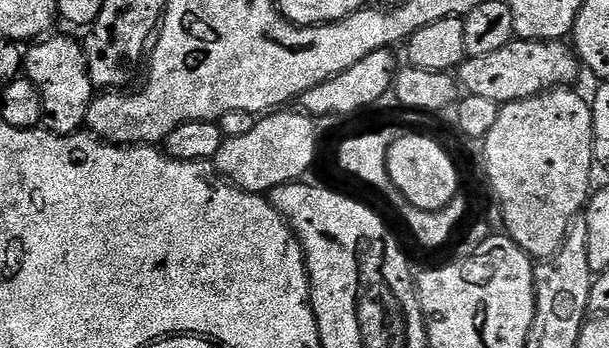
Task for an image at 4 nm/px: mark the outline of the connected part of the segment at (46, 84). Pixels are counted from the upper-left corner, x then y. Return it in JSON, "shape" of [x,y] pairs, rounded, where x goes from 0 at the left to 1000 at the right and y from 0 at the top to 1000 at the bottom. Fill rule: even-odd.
{"shape":[[[77,103],[51,126],[41,144],[39,221],[66,261],[67,368],[92,388],[112,388],[130,379],[140,362],[144,307],[158,276],[158,259],[144,216],[144,181],[136,121],[120,118],[115,106],[89,103]]]}

